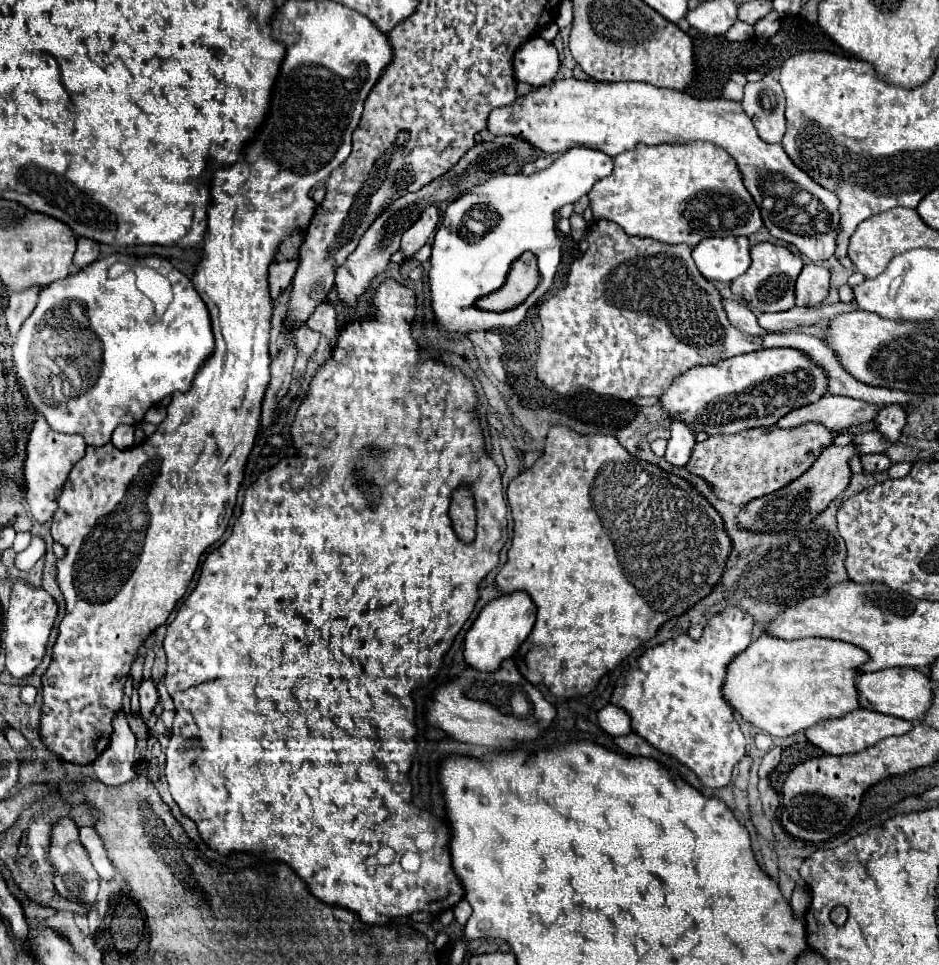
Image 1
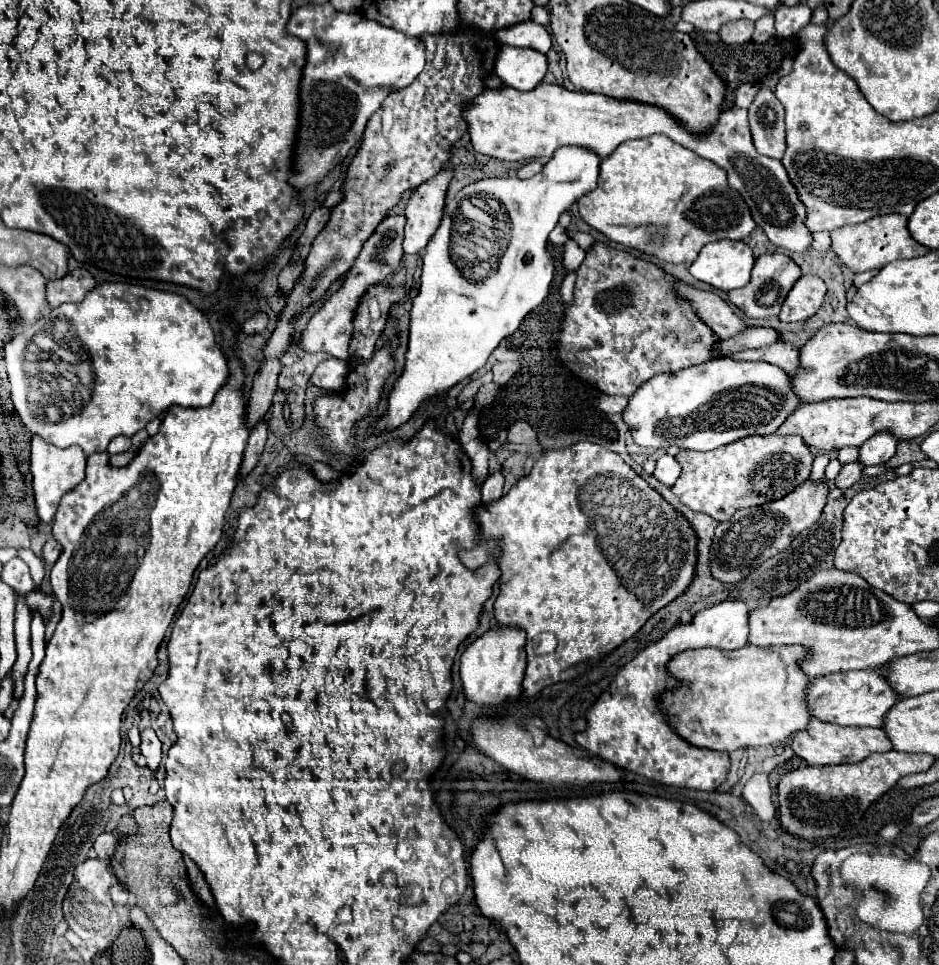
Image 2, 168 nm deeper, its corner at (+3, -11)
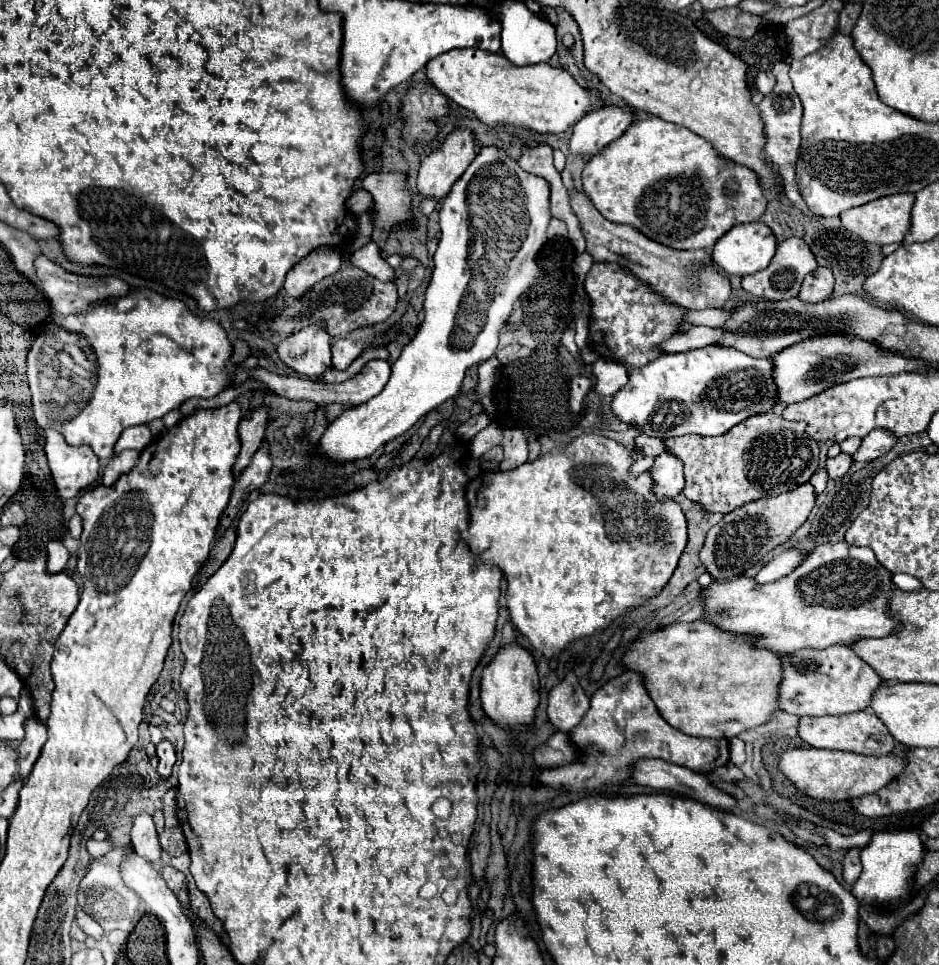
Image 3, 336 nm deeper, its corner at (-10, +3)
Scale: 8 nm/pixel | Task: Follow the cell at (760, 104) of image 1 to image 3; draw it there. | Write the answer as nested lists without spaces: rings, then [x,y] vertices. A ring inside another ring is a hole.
[[[777,63],[773,67],[773,73],[777,77],[777,85],[775,89],[763,97],[763,101],[759,103],[759,115],[761,115],[761,123],[763,123],[763,133],[765,133],[765,155],[779,165],[779,171],[783,173],[784,192],[794,206],[804,215],[819,219],[817,215],[812,213],[802,198],[798,185],[795,180],[795,163],[799,157],[799,125],[801,125],[801,101],[797,97],[797,93],[793,91],[791,79],[789,79],[789,63]]]

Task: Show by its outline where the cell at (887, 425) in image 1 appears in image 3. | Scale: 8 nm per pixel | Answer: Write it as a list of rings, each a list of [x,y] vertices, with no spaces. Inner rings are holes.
[[[875,429],[863,439],[859,451],[853,457],[855,457],[855,461],[873,461],[873,459],[885,455],[887,451],[891,451],[897,441],[899,441],[899,437],[895,437],[893,433],[887,433],[885,429]]]

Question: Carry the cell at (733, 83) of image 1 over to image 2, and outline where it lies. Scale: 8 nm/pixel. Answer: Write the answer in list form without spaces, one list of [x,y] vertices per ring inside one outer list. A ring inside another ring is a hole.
[[[740,85],[736,89],[736,105],[738,107],[750,107],[750,103],[754,101],[754,95],[758,93],[758,87],[756,85]]]

